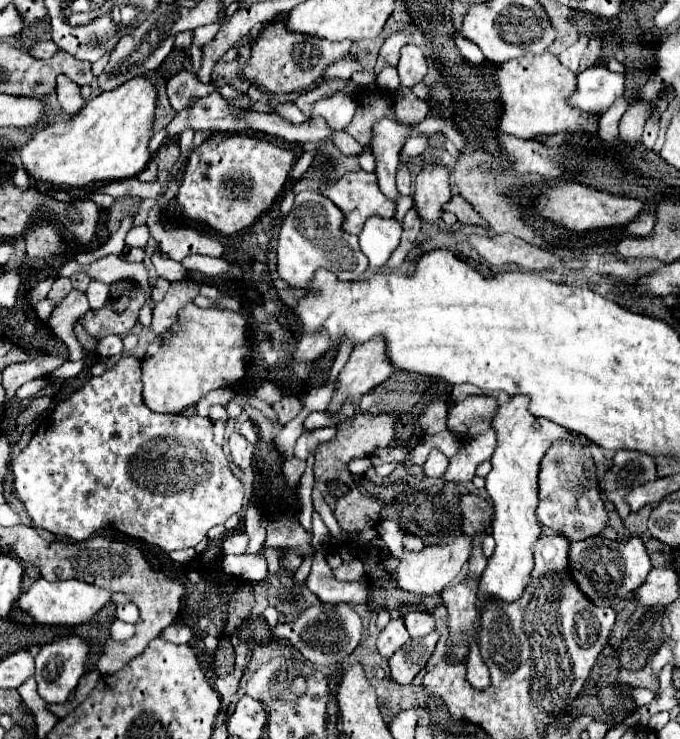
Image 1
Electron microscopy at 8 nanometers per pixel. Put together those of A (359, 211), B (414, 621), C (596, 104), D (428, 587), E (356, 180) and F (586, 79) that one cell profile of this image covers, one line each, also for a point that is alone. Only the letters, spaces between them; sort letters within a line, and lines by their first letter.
A E
B
C F
D

